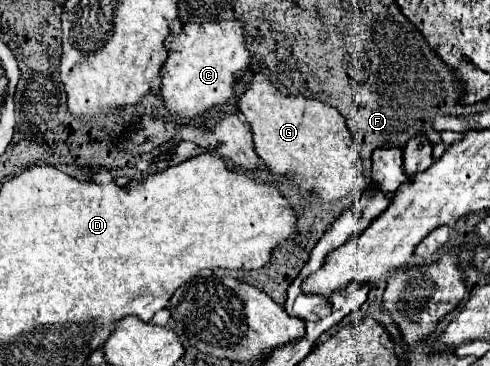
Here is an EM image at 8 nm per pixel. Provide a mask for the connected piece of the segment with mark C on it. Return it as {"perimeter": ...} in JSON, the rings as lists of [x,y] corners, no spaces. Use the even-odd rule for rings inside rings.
{"perimeter":[[[217,21],[217,23],[187,23],[179,35],[169,35],[165,41],[167,61],[163,63],[165,75],[161,77],[161,97],[165,109],[183,119],[183,121],[197,121],[205,123],[205,115],[215,109],[217,105],[225,105],[235,99],[235,83],[243,77],[249,67],[249,53],[245,47],[243,25],[239,21]]]}

